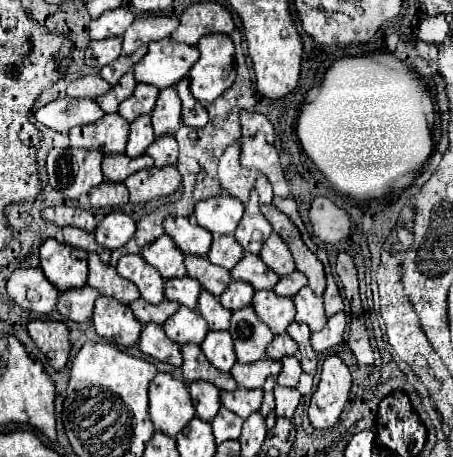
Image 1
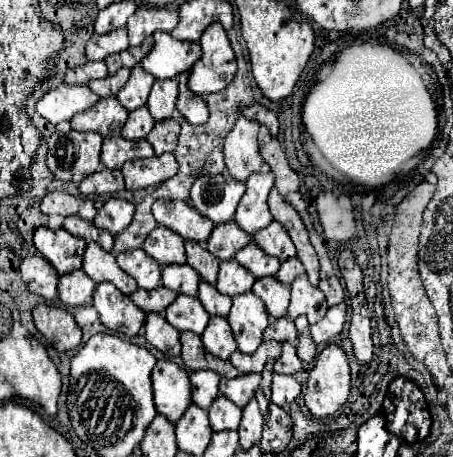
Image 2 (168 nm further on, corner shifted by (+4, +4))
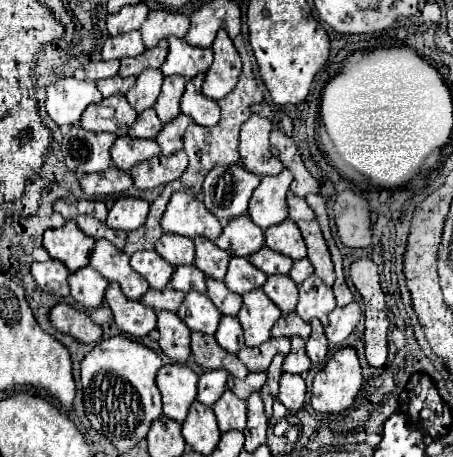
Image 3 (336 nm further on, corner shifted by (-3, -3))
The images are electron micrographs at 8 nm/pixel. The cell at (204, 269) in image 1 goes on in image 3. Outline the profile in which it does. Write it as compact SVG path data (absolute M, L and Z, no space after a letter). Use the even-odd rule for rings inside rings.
M196 238L194 244L196 244L196 260L194 260L196 268L214 280L224 280L230 254L204 238Z

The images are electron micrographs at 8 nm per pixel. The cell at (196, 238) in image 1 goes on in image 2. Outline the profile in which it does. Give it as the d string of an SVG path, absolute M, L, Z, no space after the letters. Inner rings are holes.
M157 199L153 203L153 217L159 225L173 229L183 239L193 239L199 243L205 243L213 231L213 221L205 219L205 215L197 213L185 201Z

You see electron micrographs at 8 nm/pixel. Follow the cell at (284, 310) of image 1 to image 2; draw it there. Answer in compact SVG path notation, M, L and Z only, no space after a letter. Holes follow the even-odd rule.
M263 277L255 281L253 293L265 301L267 313L273 321L287 315L289 285L281 285L281 281L277 281L275 277Z

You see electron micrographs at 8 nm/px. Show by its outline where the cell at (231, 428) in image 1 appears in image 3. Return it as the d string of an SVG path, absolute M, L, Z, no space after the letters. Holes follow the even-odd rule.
M224 392L222 398L212 406L220 432L228 430L244 430L246 426L246 404L244 400L238 400L232 392Z

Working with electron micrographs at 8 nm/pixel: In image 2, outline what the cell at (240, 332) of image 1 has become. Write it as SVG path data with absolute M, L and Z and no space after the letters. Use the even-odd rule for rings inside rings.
M243 293L233 297L233 307L227 315L239 349L247 355L263 341L263 331L269 325L269 315L265 313L265 303L255 293Z

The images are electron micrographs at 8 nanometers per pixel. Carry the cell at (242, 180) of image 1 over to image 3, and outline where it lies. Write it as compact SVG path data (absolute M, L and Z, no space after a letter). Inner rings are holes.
M252 114L240 130L240 162L256 176L276 176L282 172L280 160L276 160L268 148L270 130L272 122L256 114Z

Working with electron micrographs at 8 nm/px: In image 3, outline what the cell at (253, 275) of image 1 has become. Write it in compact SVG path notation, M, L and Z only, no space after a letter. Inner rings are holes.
M266 246L262 250L258 250L256 254L252 254L248 260L252 260L252 264L262 270L266 276L272 276L272 274L288 274L294 260L288 258L288 256L282 256L282 254L276 254L272 250L268 250Z

